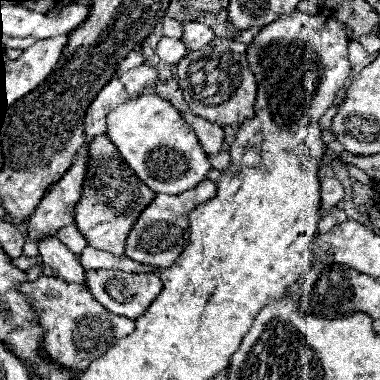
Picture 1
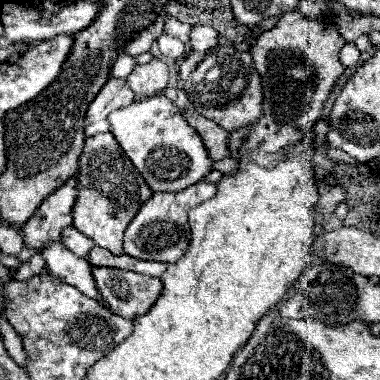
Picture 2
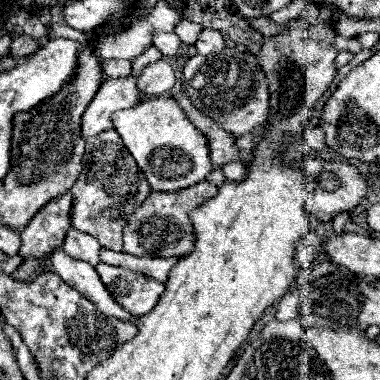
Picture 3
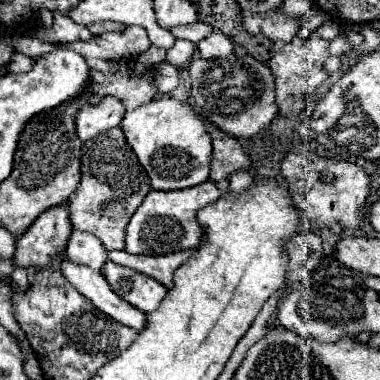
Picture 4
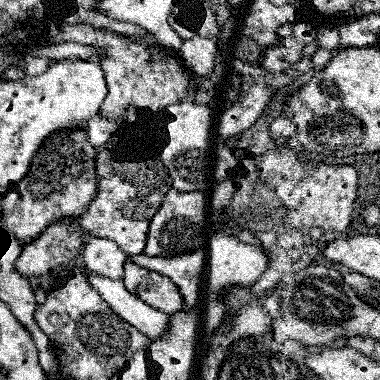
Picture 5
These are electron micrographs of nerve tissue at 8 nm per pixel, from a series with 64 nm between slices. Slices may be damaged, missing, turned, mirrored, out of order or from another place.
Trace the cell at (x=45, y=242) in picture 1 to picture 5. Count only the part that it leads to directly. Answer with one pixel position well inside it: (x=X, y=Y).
(x=149, y=322)

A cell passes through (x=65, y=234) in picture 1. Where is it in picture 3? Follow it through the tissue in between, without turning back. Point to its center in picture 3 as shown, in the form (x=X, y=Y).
(x=81, y=247)

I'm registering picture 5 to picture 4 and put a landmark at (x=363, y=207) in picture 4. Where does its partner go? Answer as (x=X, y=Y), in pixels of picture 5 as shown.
(x=349, y=205)

